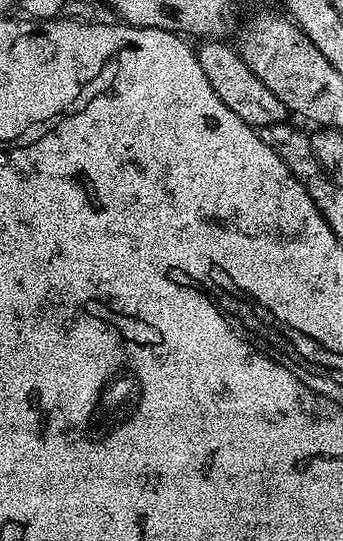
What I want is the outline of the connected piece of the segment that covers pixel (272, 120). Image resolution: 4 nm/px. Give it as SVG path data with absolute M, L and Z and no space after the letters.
M208 38L201 44L204 45L196 48L196 61L202 66L202 74L206 74L210 86L214 86L214 94L218 94L218 98L222 98L222 102L226 102L226 106L230 106L230 110L234 110L234 114L242 118L242 122L259 130L289 119L287 106L278 102L274 90L270 90L270 86L266 86L262 78L258 78L254 70L250 70L250 66L246 66L239 51L231 43L218 38Z

